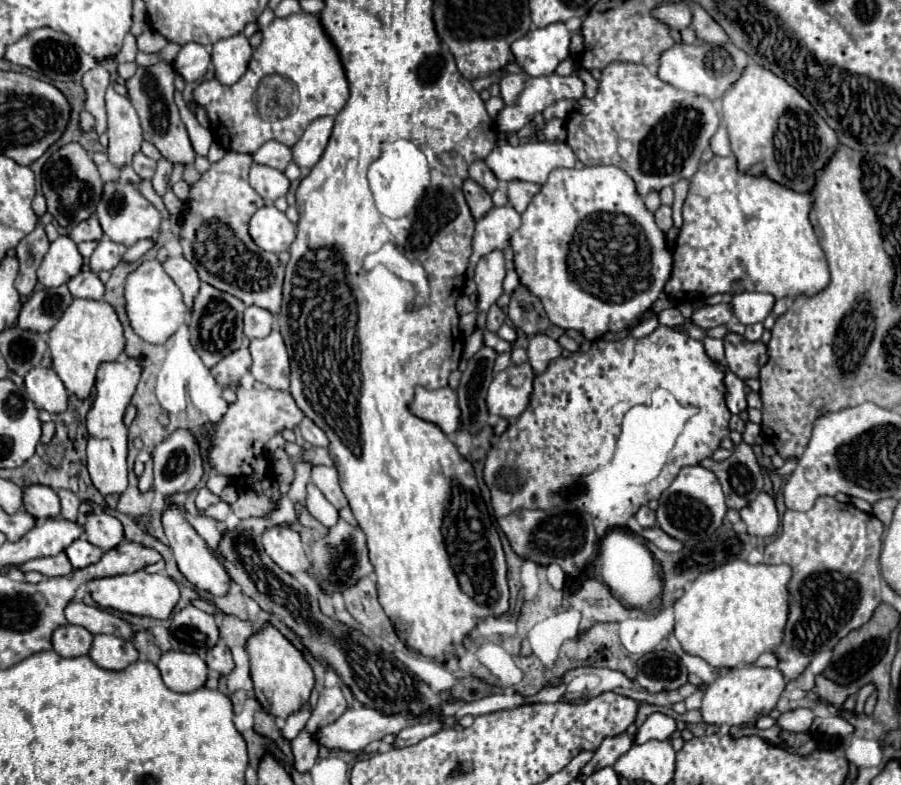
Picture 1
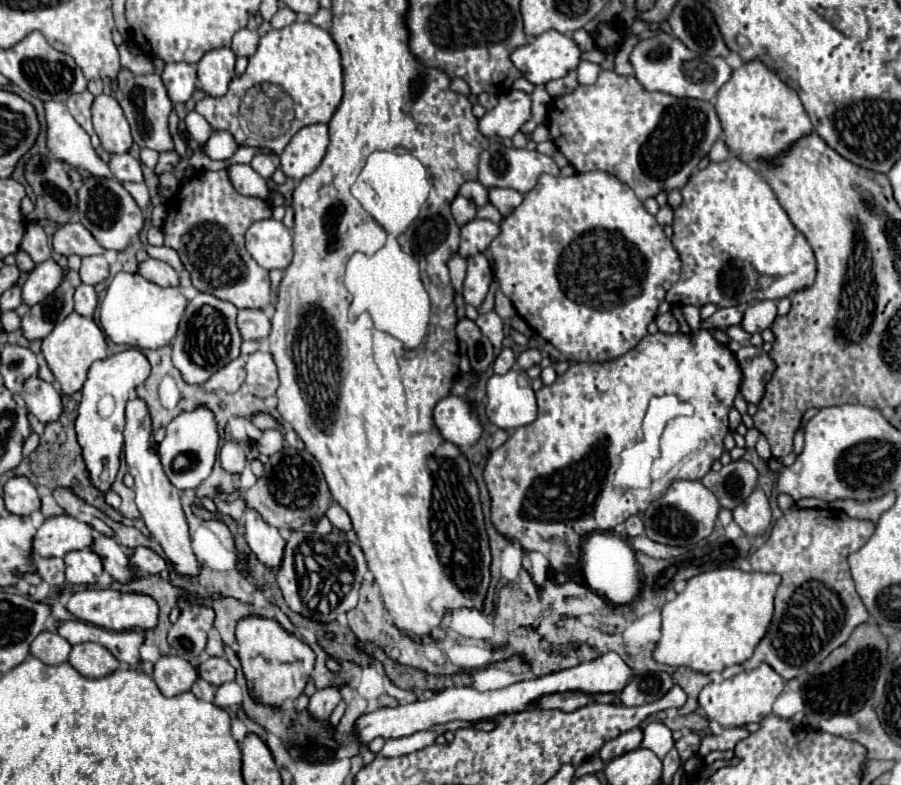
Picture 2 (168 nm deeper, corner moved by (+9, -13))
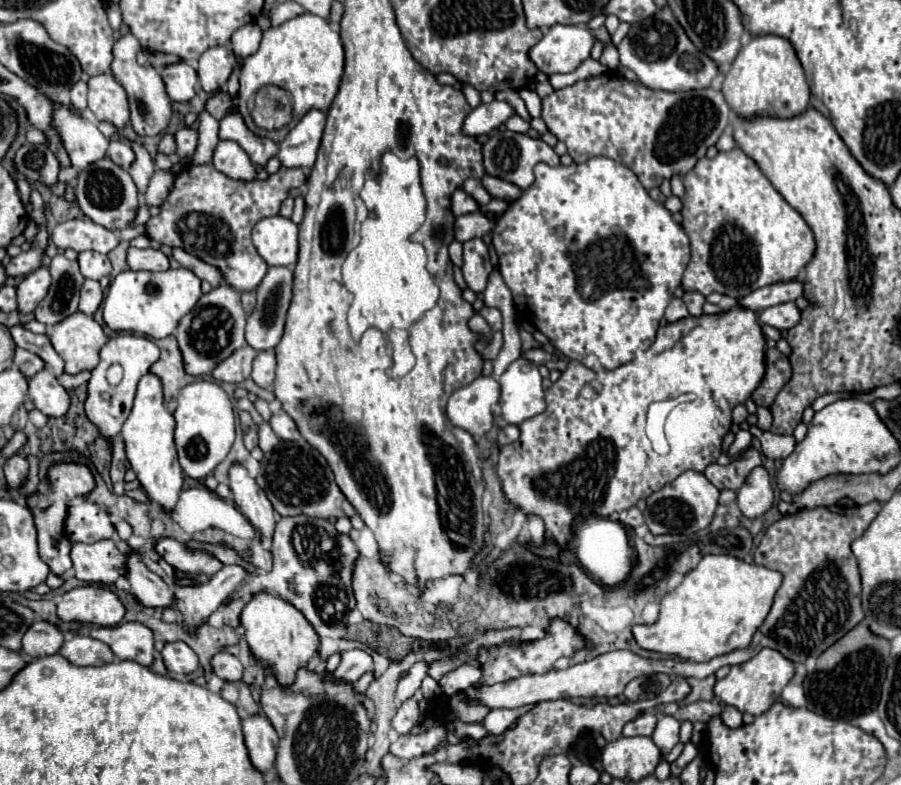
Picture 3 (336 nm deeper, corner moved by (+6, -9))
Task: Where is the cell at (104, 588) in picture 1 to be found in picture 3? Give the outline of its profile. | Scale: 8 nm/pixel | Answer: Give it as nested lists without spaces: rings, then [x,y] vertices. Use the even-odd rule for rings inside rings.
[[[83,585],[65,593],[57,605],[61,621],[93,623],[101,627],[119,625],[127,609],[111,589],[103,585]]]

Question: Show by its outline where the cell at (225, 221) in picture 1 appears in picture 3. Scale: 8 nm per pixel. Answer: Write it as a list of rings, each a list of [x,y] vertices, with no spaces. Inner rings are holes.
[[[211,163],[189,165],[183,171],[187,173],[175,177],[173,191],[161,205],[161,213],[147,221],[147,235],[169,247],[183,247],[187,253],[217,267],[225,283],[239,293],[255,291],[267,275],[269,265],[253,247],[251,229],[257,221],[279,213],[281,201],[287,197],[289,189],[305,183],[305,173],[301,169],[281,167],[265,181],[243,183],[225,177]]]

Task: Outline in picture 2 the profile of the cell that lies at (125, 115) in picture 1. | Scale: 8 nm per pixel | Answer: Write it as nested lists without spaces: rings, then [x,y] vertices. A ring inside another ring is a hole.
[[[98,95],[92,103],[92,123],[108,153],[126,153],[132,145],[128,121],[114,95]]]

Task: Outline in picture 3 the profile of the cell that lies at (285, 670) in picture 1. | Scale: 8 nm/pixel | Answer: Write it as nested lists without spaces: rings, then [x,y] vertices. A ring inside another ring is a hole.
[[[265,591],[255,593],[241,613],[241,625],[245,629],[245,641],[257,659],[261,669],[269,669],[281,687],[293,685],[297,671],[309,663],[309,659],[319,651],[319,635],[311,623],[283,599],[277,599]]]

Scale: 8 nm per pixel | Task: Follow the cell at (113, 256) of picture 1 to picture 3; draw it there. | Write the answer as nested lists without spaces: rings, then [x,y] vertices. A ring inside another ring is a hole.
[[[81,251],[79,253],[79,267],[81,267],[81,273],[87,279],[95,279],[95,281],[99,281],[101,277],[111,275],[111,261],[103,253]]]

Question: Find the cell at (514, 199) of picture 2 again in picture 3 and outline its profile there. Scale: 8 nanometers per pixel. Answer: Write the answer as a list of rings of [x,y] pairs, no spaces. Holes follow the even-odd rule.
[[[485,175],[485,177],[481,179],[481,183],[483,183],[485,189],[491,193],[491,197],[503,199],[503,201],[507,201],[507,203],[513,203],[513,201],[521,195],[521,189],[519,189],[517,185],[513,185],[513,183],[509,183],[509,181],[503,181],[503,179],[499,179],[499,177],[489,177],[489,175]]]

